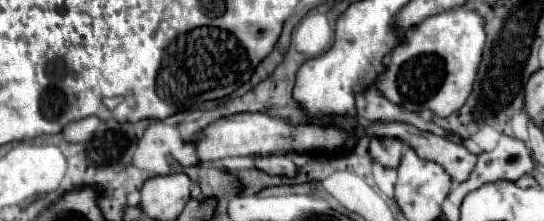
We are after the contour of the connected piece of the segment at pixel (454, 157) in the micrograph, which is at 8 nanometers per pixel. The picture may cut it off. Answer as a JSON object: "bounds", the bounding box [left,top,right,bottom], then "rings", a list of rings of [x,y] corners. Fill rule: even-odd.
{"bounds":[362,122,476,182],"rings":[[[372,122],[372,124],[366,124],[362,128],[362,134],[366,136],[376,136],[376,138],[398,138],[402,142],[406,142],[410,148],[414,148],[414,152],[424,158],[424,160],[432,160],[436,164],[440,164],[454,182],[464,182],[468,180],[472,168],[476,166],[476,156],[472,152],[468,152],[464,146],[458,146],[446,138],[440,138],[432,132],[424,132],[424,130],[418,130],[416,126],[412,124],[406,124],[406,122]]]}

